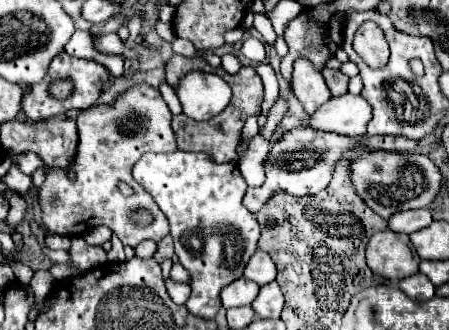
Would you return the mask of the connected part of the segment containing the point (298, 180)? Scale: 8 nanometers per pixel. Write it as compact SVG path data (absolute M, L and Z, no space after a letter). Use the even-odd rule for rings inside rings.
M295 128L291 132L285 132L281 136L279 142L275 142L275 146L269 152L269 160L265 162L265 182L261 188L249 188L245 192L243 204L249 212L259 212L259 208L269 200L269 196L275 190L285 190L289 194L295 196L305 196L305 194L317 194L323 188L327 188L327 184L333 178L333 170L335 164L339 160L345 158L345 154L353 152L357 146L367 146L371 150L393 150L393 152L411 152L417 142L415 140L407 140L403 136L363 136L363 138L347 138L347 136L339 136L335 132L319 132L313 128ZM387 138L393 138L389 144L393 144L393 148L387 148Z

